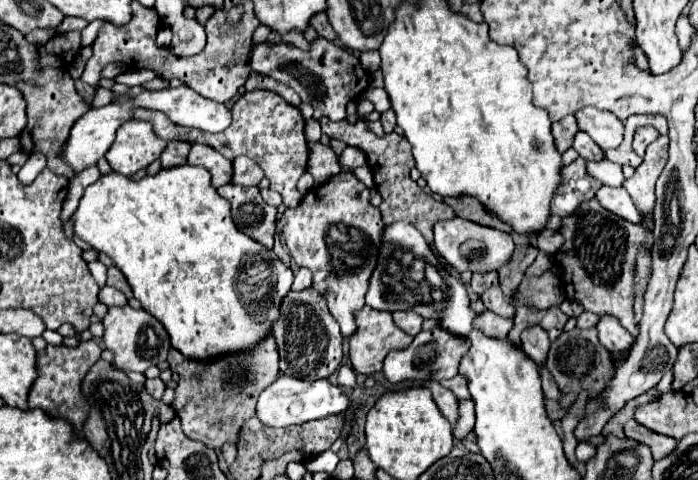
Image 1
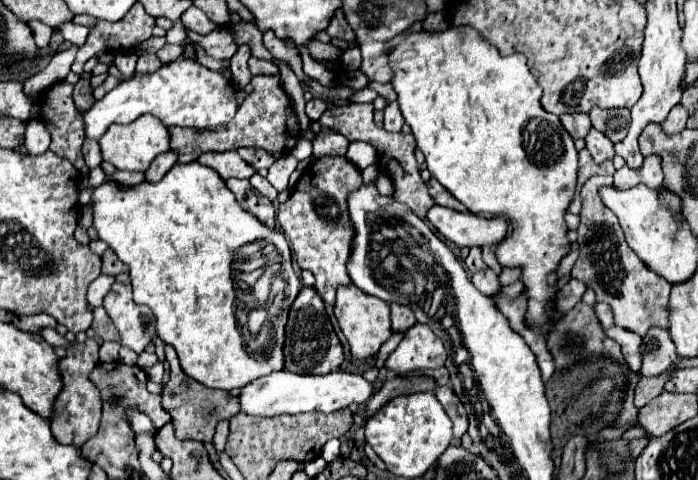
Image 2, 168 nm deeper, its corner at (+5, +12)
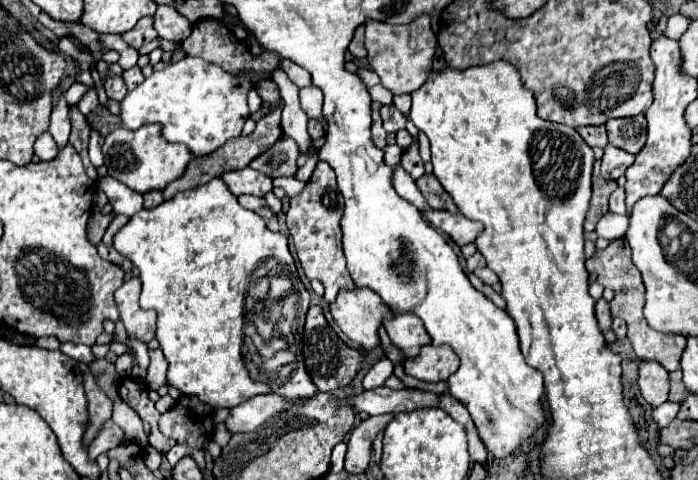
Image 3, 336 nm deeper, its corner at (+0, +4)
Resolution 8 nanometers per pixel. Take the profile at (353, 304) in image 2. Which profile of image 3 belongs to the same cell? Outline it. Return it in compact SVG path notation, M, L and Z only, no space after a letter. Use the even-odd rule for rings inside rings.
M370 288L338 292L336 302L330 304L330 312L340 330L364 350L374 350L380 346L378 328L386 318L394 316L390 308L382 304L380 296L370 292Z

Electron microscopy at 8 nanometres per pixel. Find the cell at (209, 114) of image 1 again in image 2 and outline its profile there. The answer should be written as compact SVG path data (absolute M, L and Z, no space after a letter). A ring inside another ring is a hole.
M179 56L177 60L163 64L151 74L133 74L129 80L113 88L105 98L97 100L91 110L83 114L87 138L99 140L111 124L129 124L143 114L157 116L165 126L187 126L195 130L213 130L229 124L237 112L235 86L223 78L221 72L213 72L201 66L197 60Z

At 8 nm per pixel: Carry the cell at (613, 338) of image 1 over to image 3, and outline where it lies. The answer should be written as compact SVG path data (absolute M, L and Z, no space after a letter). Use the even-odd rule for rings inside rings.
M654 360L638 362L638 386L650 406L660 406L668 398L668 370Z

